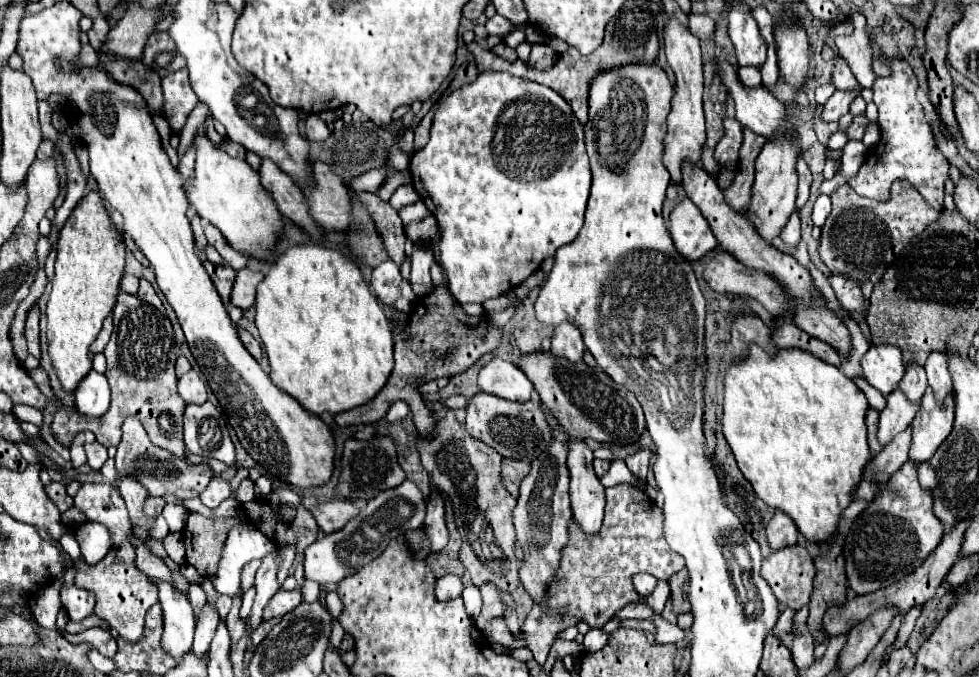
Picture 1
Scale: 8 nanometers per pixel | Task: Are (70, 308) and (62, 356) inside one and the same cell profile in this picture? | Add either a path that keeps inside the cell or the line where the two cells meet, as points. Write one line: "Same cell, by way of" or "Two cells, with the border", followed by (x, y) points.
Same cell, by way of (63, 355)

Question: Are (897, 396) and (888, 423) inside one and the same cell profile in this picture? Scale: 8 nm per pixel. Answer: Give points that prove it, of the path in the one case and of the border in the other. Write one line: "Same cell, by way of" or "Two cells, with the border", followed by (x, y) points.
Same cell, by way of (890, 421)

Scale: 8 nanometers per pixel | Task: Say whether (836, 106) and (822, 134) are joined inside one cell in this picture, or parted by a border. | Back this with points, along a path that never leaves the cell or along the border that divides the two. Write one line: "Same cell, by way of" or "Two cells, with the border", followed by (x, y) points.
Two cells, with the border (824, 105), (822, 112), (820, 112), (820, 118), (823, 118), (824, 122), (839, 122)

